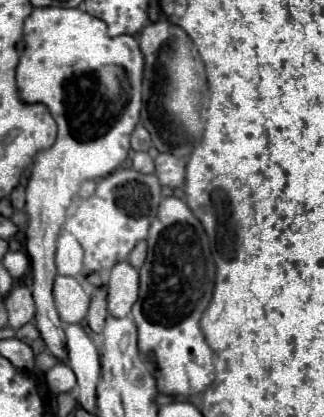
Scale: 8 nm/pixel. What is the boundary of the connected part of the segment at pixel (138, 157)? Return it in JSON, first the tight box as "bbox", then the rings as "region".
{"bbox":[131,152,155,174],"region":[[[135,152],[131,158],[131,166],[143,174],[153,174],[155,166],[153,166],[153,158],[147,152]]]}

